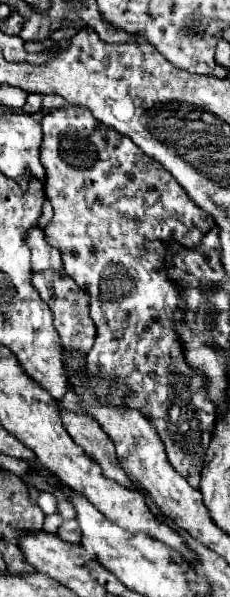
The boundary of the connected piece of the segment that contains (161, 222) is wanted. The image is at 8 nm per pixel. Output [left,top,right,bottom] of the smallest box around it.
[40,107,214,489]

